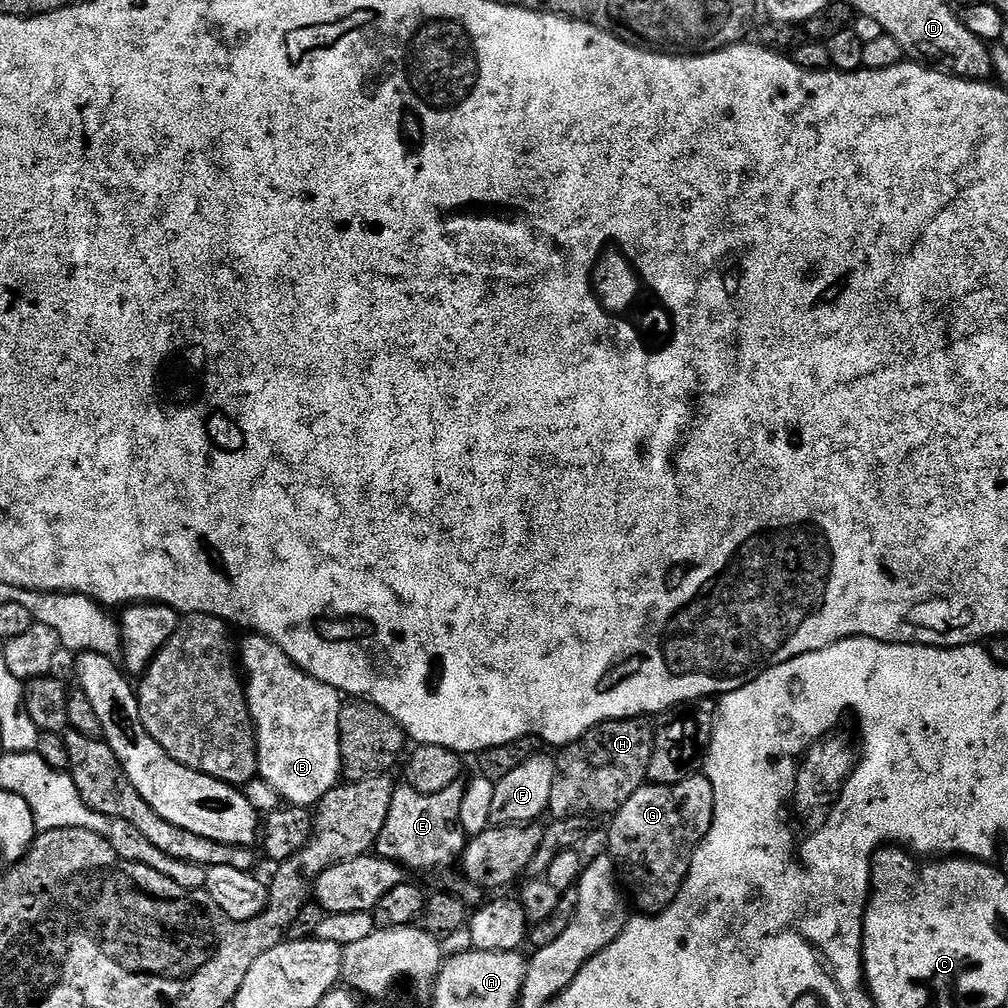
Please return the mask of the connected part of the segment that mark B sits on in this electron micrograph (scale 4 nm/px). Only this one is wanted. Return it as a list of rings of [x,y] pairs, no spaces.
[[[255,634],[245,635],[245,640],[238,644],[238,664],[242,669],[243,679],[246,681],[246,695],[248,698],[248,709],[252,715],[252,724],[256,728],[256,753],[258,754],[258,766],[260,767],[258,776],[265,784],[271,786],[275,790],[277,797],[281,801],[287,802],[289,805],[298,808],[311,809],[319,804],[320,799],[326,795],[329,790],[335,788],[342,780],[342,769],[340,767],[340,709],[342,707],[341,693],[337,692],[334,686],[330,686],[326,682],[318,682],[318,678],[314,678],[310,674],[306,674],[298,667],[286,653],[283,652],[272,640],[267,636],[257,636]]]

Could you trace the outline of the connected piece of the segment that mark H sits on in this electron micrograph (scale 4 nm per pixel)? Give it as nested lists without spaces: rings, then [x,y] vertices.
[[[633,718],[630,720],[607,720],[598,726],[594,726],[590,730],[586,730],[586,734],[582,734],[582,738],[578,738],[572,744],[565,744],[559,749],[560,756],[557,755],[555,757],[556,769],[554,770],[554,787],[550,789],[550,802],[548,803],[548,812],[550,813],[552,820],[569,820],[575,816],[592,816],[593,814],[597,814],[596,812],[608,812],[607,814],[614,814],[617,810],[619,810],[619,808],[621,808],[622,805],[626,803],[626,801],[630,798],[630,794],[634,794],[640,788],[644,787],[646,781],[648,780],[648,767],[650,766],[650,758],[652,757],[652,751],[654,750],[654,728],[651,723],[648,725],[646,721],[647,719],[644,718]]]

